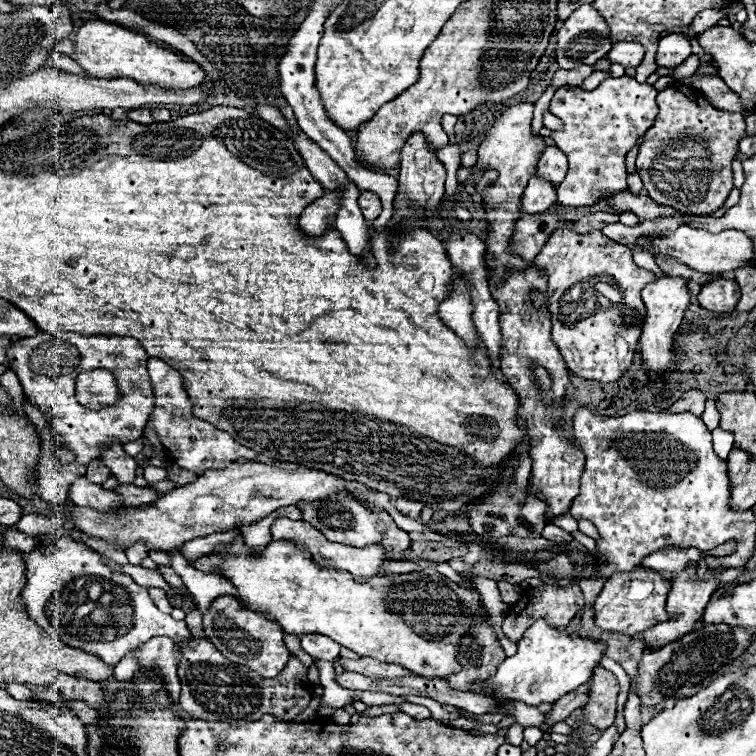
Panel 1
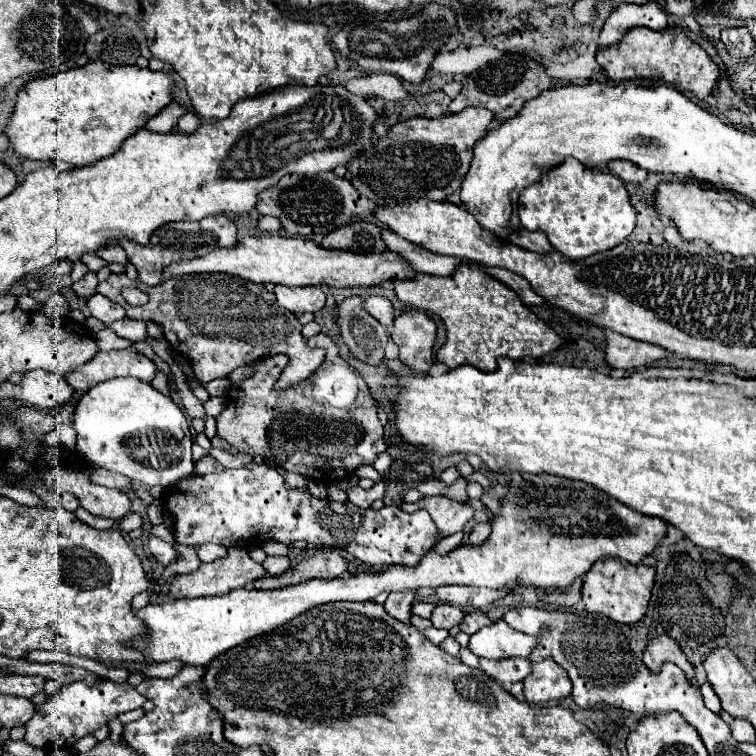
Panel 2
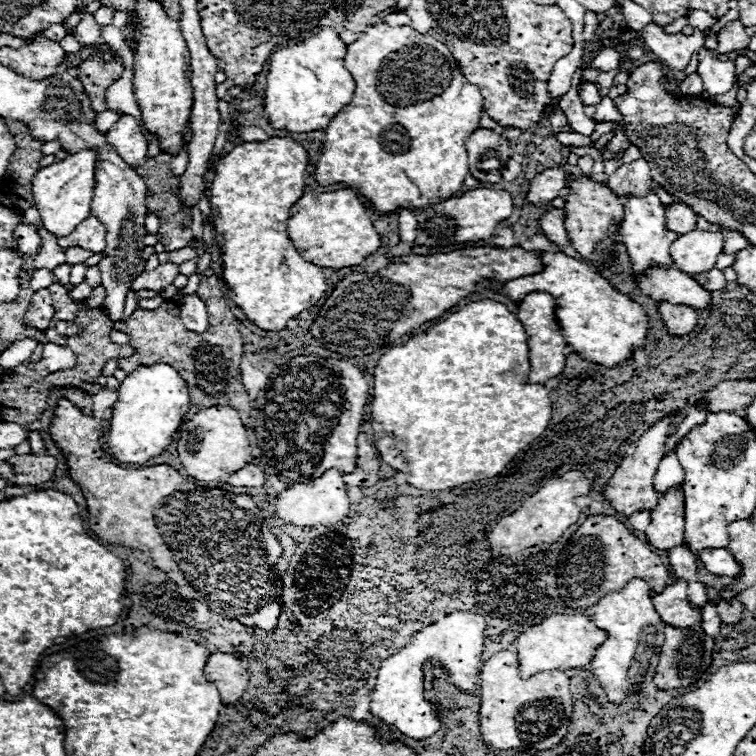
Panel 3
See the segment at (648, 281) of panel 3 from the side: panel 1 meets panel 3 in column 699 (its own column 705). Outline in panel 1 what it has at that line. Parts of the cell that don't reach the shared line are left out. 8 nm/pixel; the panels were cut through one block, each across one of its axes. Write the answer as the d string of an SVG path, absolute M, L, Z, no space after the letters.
M718 278L718 280L704 284L696 298L702 308L722 314L722 312L728 312L734 308L736 300L740 298L740 286L736 284L736 280Z

